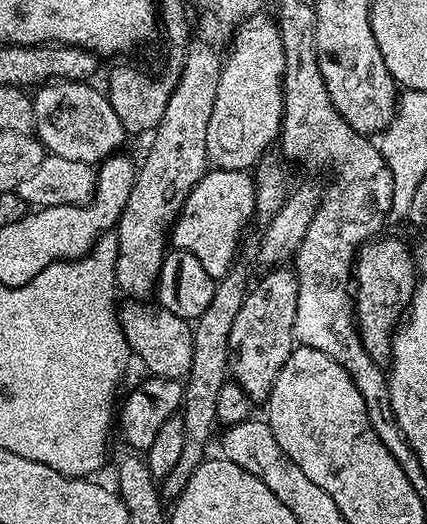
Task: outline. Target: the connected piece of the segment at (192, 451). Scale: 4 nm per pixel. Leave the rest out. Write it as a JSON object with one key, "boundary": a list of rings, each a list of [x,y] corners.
{"boundary":[[[234,268],[218,281],[215,296],[210,306],[199,316],[192,329],[192,364],[185,378],[184,398],[182,400],[181,417],[183,424],[182,455],[175,462],[174,469],[161,481],[159,491],[164,499],[175,500],[186,488],[191,476],[206,459],[205,448],[211,438],[214,428],[217,428],[217,399],[229,378],[229,346],[230,334],[235,317],[245,300],[247,283],[245,274],[240,268]]]}

